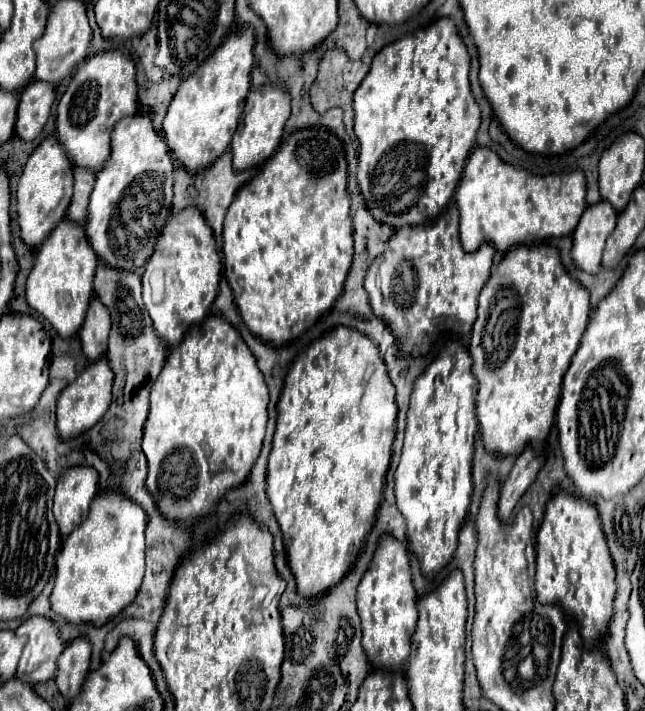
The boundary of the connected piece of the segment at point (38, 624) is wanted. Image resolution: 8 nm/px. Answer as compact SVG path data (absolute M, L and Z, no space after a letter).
M30 617L16 629L16 635L24 635L24 649L16 677L22 681L26 679L30 685L48 681L64 651L58 625L46 617Z

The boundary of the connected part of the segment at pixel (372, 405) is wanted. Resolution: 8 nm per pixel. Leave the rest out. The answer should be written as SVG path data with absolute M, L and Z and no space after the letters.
M340 327L340 329L332 329L330 333L326 333L324 337L320 337L316 341L316 361L312 361L312 357L304 363L302 371L290 371L286 377L286 385L282 389L280 401L278 401L278 419L276 419L276 433L274 433L274 441L272 441L272 451L268 457L268 475L266 475L266 491L268 491L268 499L272 497L272 511L276 515L276 521L280 525L282 537L284 537L284 547L286 547L286 555L288 555L288 565L296 577L298 583L298 593L302 597L316 597L320 593L326 593L328 589L332 589L342 577L344 573L348 573L348 569L354 565L358 551L370 531L370 527L374 525L376 519L376 511L382 503L382 489L384 489L384 477L390 465L390 455L392 455L392 443L394 443L394 425L396 425L396 401L394 401L394 385L388 377L386 365L382 361L382 357L378 355L378 347L372 343L372 339L364 337L362 333L348 329L348 327Z

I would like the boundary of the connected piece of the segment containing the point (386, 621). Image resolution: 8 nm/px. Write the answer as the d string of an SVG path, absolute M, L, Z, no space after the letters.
M382 535L374 551L372 563L364 573L356 593L358 617L362 619L362 647L372 665L380 669L402 669L408 659L410 637L414 633L416 591L412 587L412 575L408 565L408 553L400 541L392 535Z

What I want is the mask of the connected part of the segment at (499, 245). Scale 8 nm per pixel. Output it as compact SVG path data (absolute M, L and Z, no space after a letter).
M476 147L464 167L456 203L464 249L472 251L488 241L498 251L508 251L512 245L572 233L586 209L586 177L580 169L568 175L534 175L504 163L490 147Z

